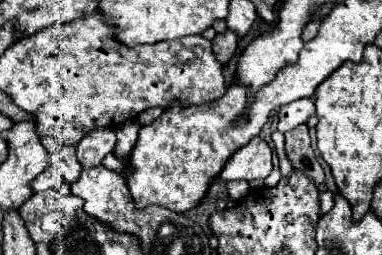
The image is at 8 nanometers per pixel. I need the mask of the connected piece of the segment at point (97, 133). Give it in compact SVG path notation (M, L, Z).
M100 127L94 129L76 145L76 157L82 167L96 167L108 153L114 151L114 145L116 145L114 131L110 127Z

